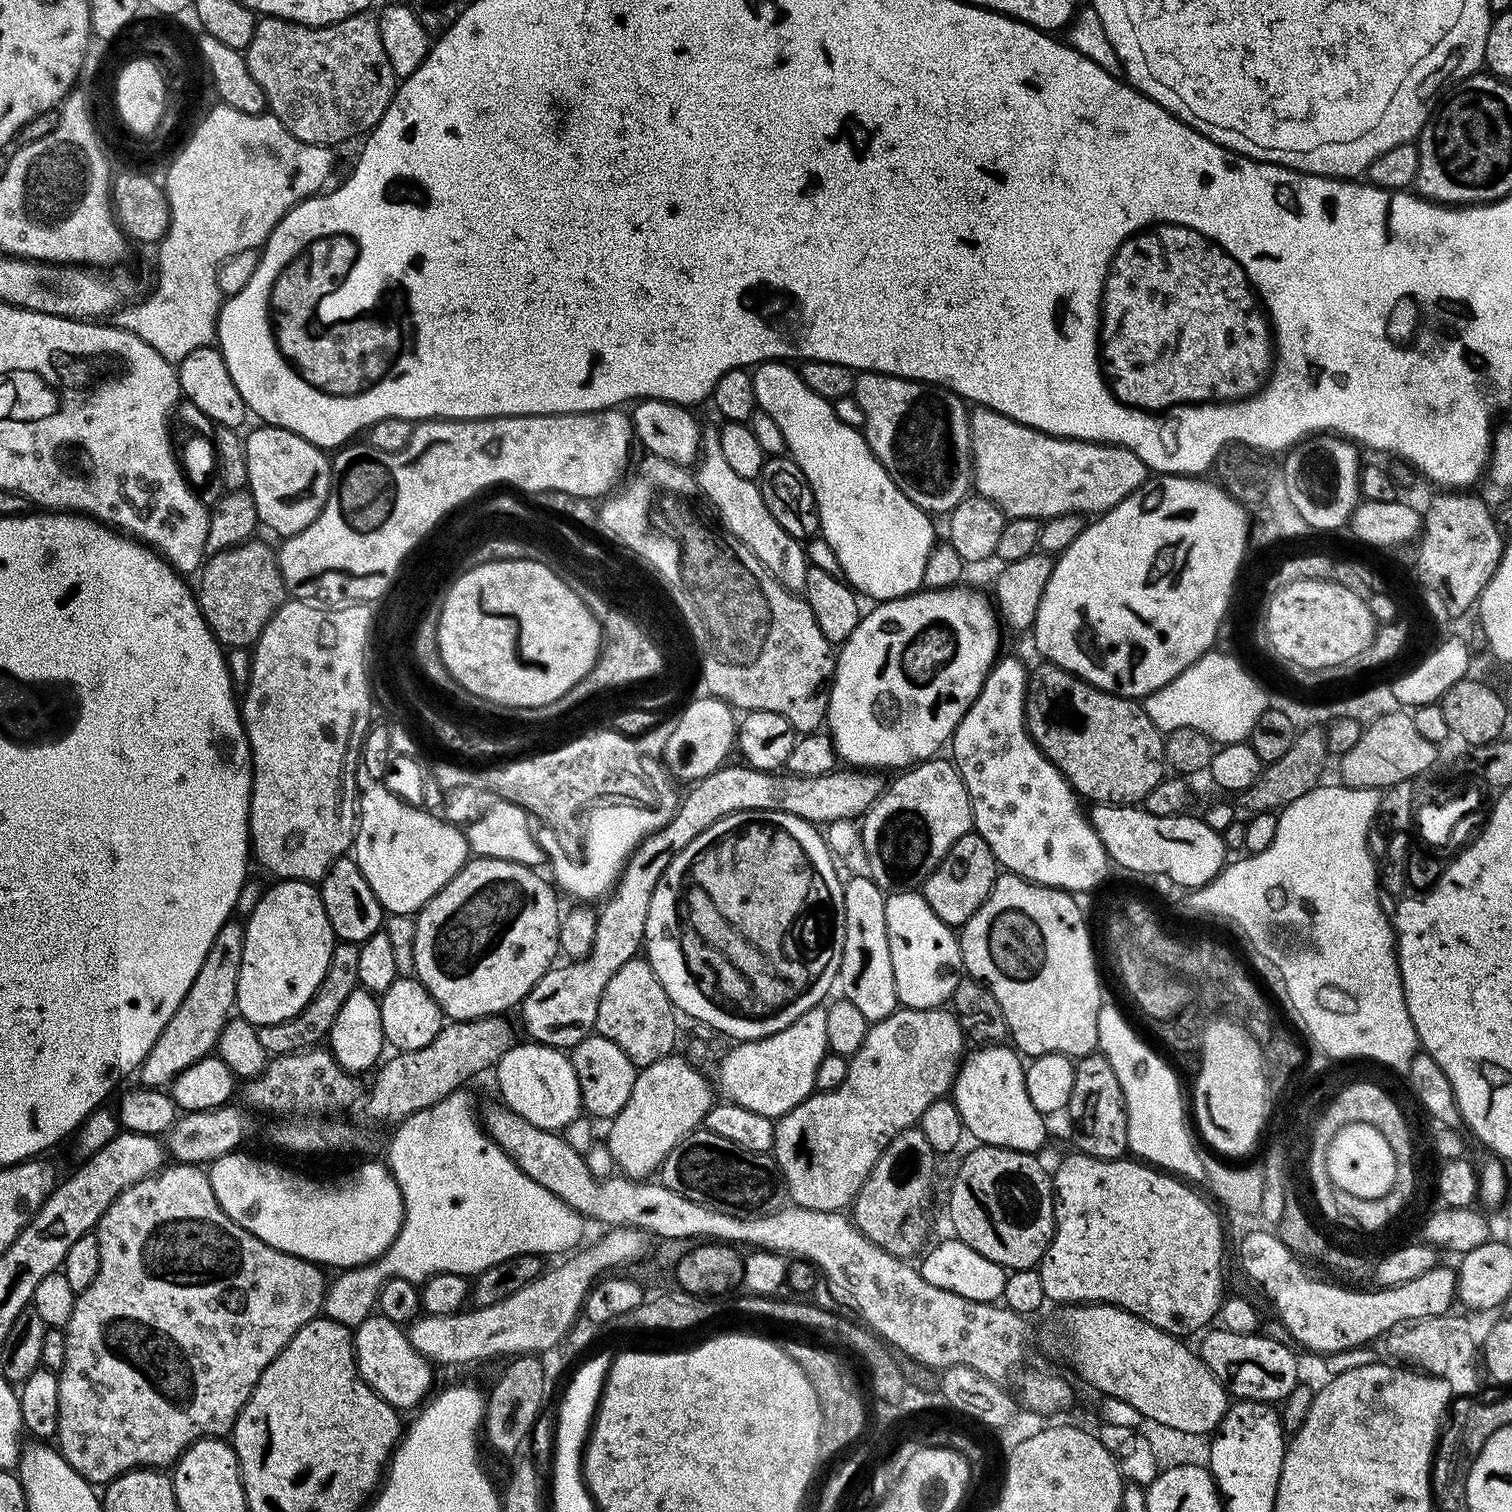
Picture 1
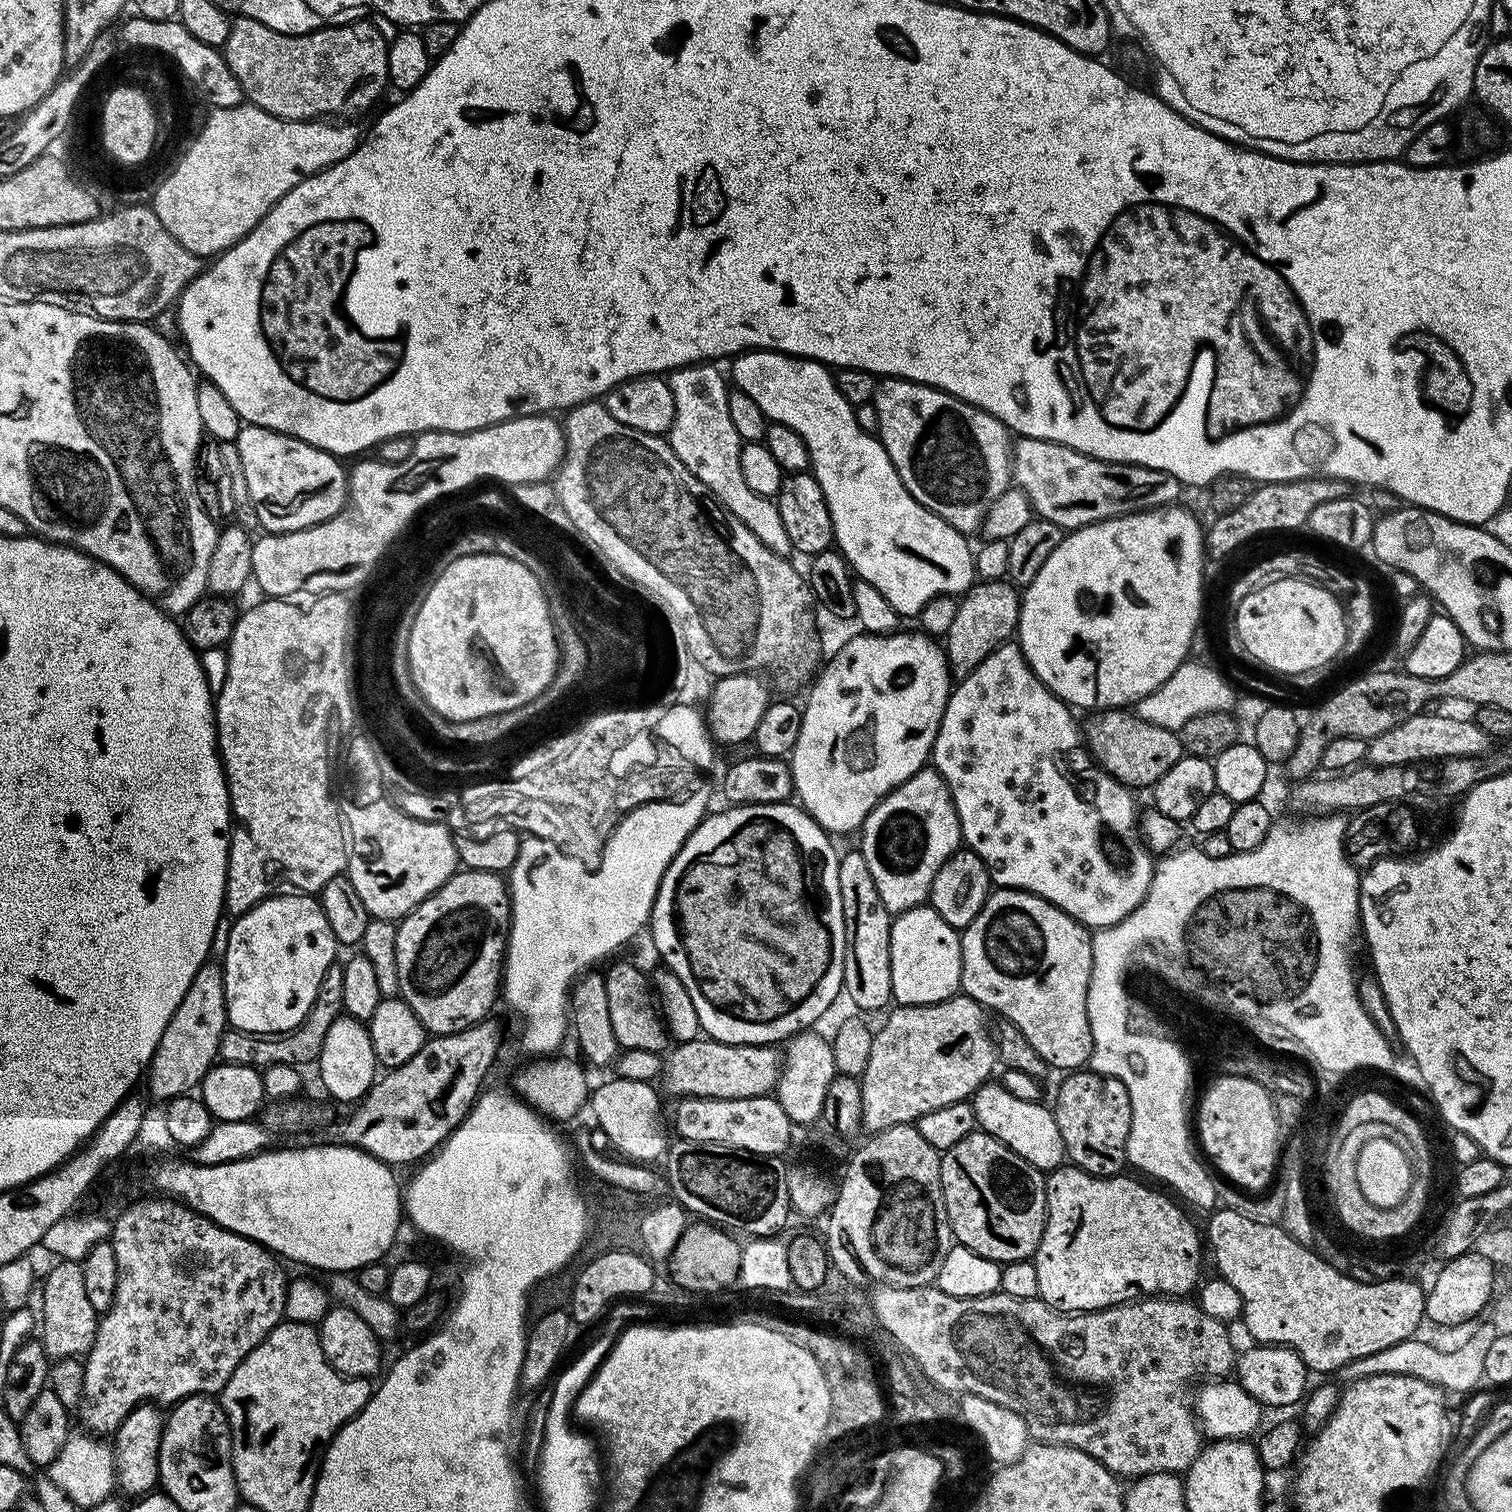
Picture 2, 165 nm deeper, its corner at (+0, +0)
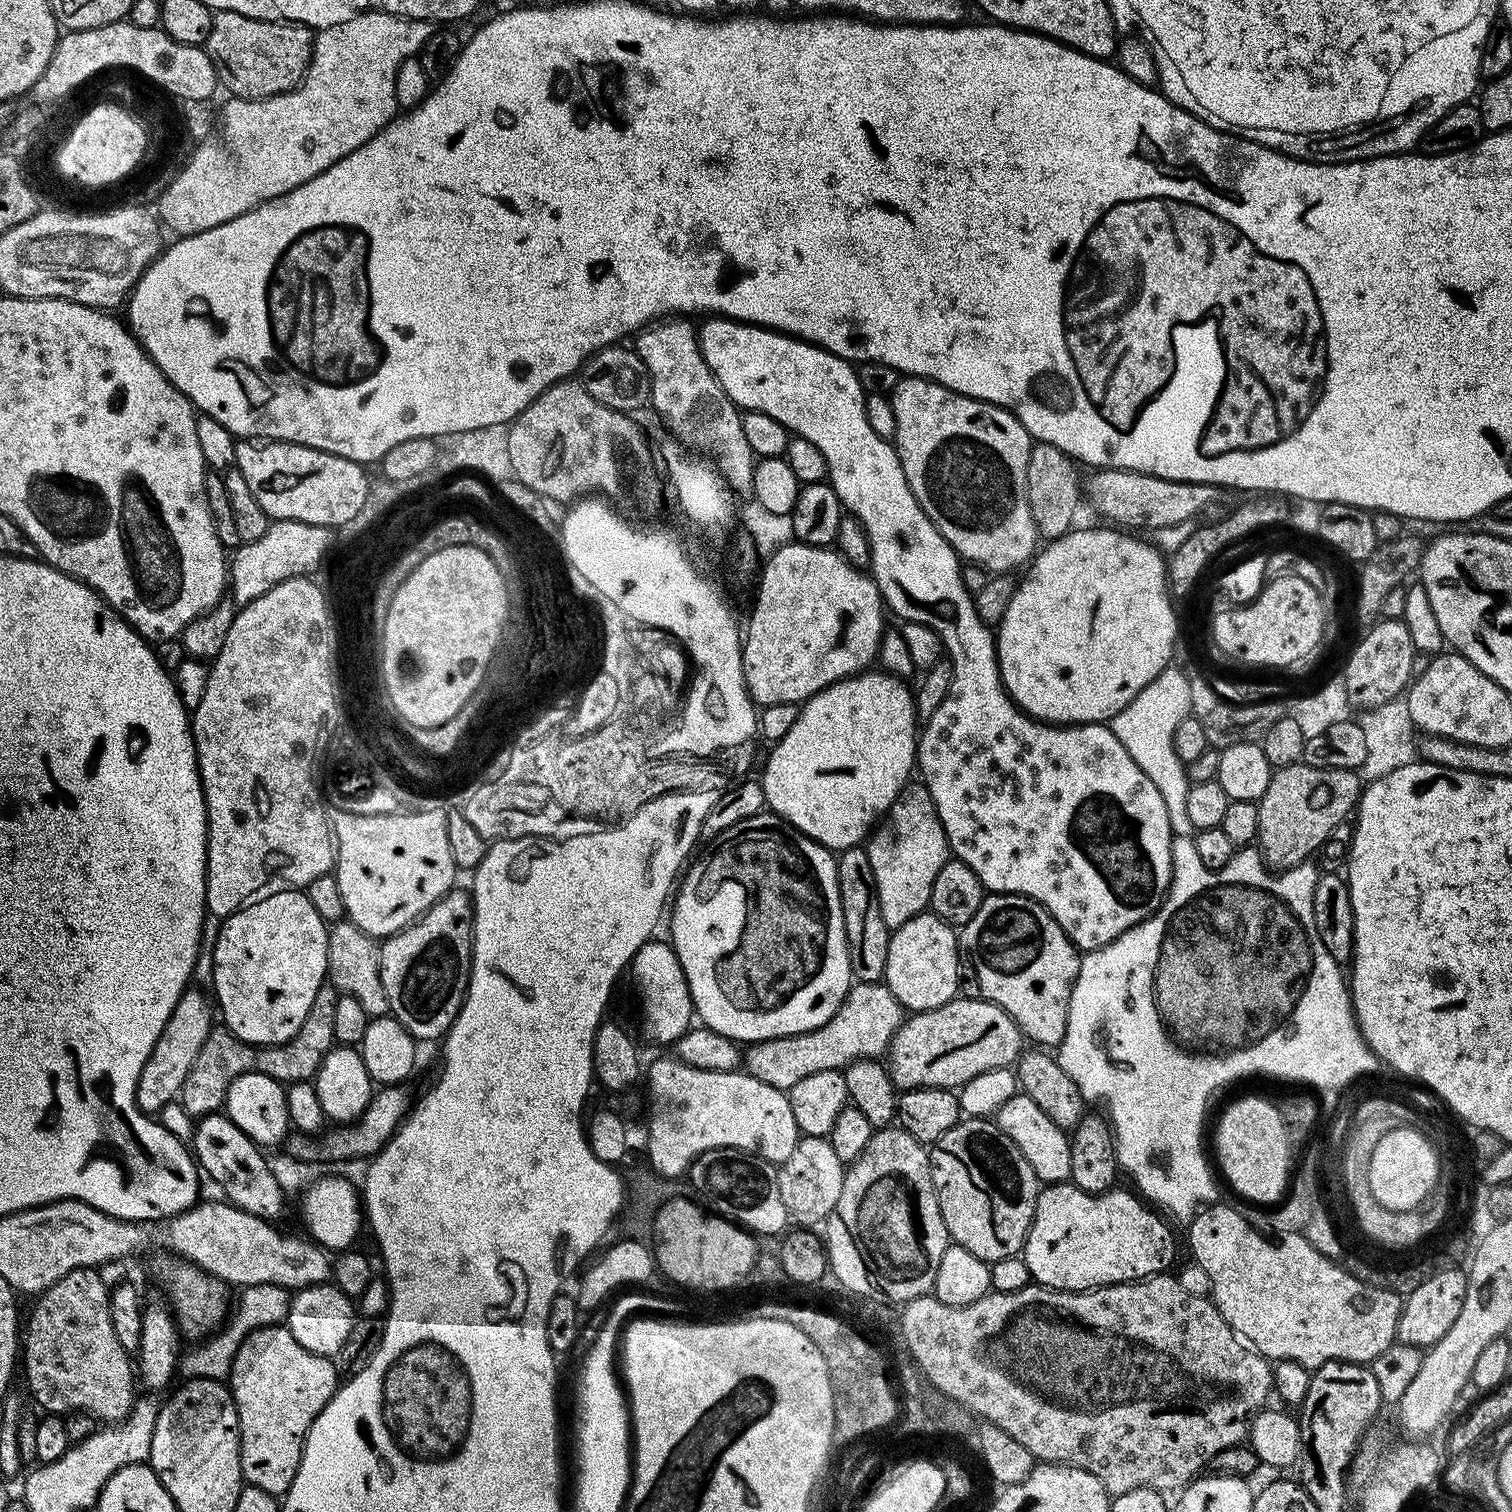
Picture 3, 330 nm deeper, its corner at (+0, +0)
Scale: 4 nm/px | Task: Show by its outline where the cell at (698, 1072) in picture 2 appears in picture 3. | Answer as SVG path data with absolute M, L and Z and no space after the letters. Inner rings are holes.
M856 982L848 989L846 998L836 1013L822 1026L793 1036L773 1040L758 1040L743 1053L742 1060L748 1075L775 1088L785 1090L798 1086L810 1074L838 1072L855 1060L874 1060L883 1057L892 1047L896 1031L906 1019L905 1009L883 982Z

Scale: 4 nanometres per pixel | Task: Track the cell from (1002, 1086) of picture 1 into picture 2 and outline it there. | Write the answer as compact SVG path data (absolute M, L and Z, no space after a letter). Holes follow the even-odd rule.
M1000 1082L982 1085L976 1091L971 1105L979 1131L998 1138L1007 1148L1014 1150L1014 1154L1026 1158L1026 1162L1041 1172L1047 1174L1065 1163L1062 1134L1058 1134L1058 1122L1051 1107L1043 1108L1043 1103L1014 1098L1014 1094L1007 1092Z

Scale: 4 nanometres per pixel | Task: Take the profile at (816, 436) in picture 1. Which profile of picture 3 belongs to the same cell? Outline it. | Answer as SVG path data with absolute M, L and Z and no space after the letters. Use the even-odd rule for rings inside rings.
M713 315L705 320L708 321L702 326L699 325L698 328L700 353L706 358L706 366L710 366L710 370L714 370L722 390L726 390L726 394L736 403L737 408L770 414L770 418L782 422L782 426L788 429L792 436L806 438L806 442L814 442L814 446L818 446L818 450L822 450L828 467L828 480L833 490L838 494L841 505L855 516L857 522L866 530L872 551L870 575L880 587L880 595L887 611L891 615L893 612L894 615L901 616L901 621L918 622L930 626L944 644L944 651L952 666L950 690L946 694L942 706L938 706L938 710L934 710L934 714L923 725L922 731L919 733L916 745L916 764L918 765L918 776L920 772L919 779L930 790L930 798L934 798L934 806L938 810L938 818L942 822L942 830L948 839L951 855L957 860L966 862L966 866L970 866L970 870L974 870L974 874L978 874L978 878L989 893L1028 896L1032 900L1036 900L1054 917L1058 926L1062 926L1062 930L1072 939L1072 943L1076 945L1077 949L1084 952L1092 952L1096 948L1112 943L1126 930L1147 920L1163 904L1172 881L1172 841L1174 837L1168 821L1166 802L1162 798L1158 786L1154 786L1154 782L1150 782L1150 778L1146 778L1146 774L1138 766L1138 762L1134 762L1134 758L1130 758L1130 754L1126 754L1126 746L1122 746L1122 742L1118 742L1118 738L1107 723L1097 722L1071 726L1045 724L1042 720L1032 719L1018 705L1013 704L1000 677L993 629L979 617L973 593L963 582L962 561L946 542L946 538L942 538L942 534L936 529L934 522L930 522L930 518L914 498L914 494L906 482L906 474L902 470L900 459L896 456L895 447L889 441L878 438L878 434L874 434L870 422L866 422L866 406L864 405L866 393L858 382L855 367L849 361L828 352L825 348L818 348L806 340L798 340L783 332L774 332L771 328L760 328L757 324L743 324L741 320L729 320L726 316L718 315Z

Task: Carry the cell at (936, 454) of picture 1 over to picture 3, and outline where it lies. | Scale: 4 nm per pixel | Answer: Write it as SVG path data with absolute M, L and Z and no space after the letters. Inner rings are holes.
M904 376L898 382L898 386L894 386L894 390L890 393L890 399L894 406L894 419L898 421L898 430L894 441L896 456L900 459L900 465L906 474L906 482L910 486L914 498L922 506L922 510L928 515L930 522L934 522L934 526L942 534L942 538L946 538L946 542L955 550L961 561L967 562L969 565L976 565L988 574L1008 574L1013 571L1011 568L1016 568L1019 564L1027 565L1037 555L1038 533L1034 514L1030 510L1028 483L1026 482L1028 463L1032 461L1034 441L1031 434L1022 426L1022 422L1018 422L1018 418L1013 412L1008 412L1004 408L998 407L997 404L987 404L984 400L963 396L938 382L927 380L925 376Z

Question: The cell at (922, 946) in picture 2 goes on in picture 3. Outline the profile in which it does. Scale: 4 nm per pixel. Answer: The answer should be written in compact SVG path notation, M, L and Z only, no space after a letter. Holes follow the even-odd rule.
M931 911L910 918L888 938L886 970L883 983L888 985L900 1007L909 1013L934 1010L946 1002L957 999L962 981L962 961L958 936L952 925L940 920Z

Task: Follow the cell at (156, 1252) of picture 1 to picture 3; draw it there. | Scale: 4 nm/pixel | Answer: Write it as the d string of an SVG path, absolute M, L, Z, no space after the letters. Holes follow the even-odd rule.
M167 1255L153 1258L152 1276L160 1283L161 1290L168 1295L167 1303L175 1315L176 1326L180 1330L181 1337L188 1339L189 1336L192 1342L203 1341L211 1337L229 1319L229 1285L219 1280L218 1277L204 1272L196 1264L191 1264L183 1256Z

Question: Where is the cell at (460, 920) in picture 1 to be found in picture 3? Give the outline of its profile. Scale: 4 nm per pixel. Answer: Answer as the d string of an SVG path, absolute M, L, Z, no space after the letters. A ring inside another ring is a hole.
M467 891L448 892L437 904L431 904L424 915L413 920L407 928L387 937L380 944L380 973L386 990L388 1010L417 1041L436 1040L448 1035L460 1007L468 993L468 981L472 978L472 897Z

